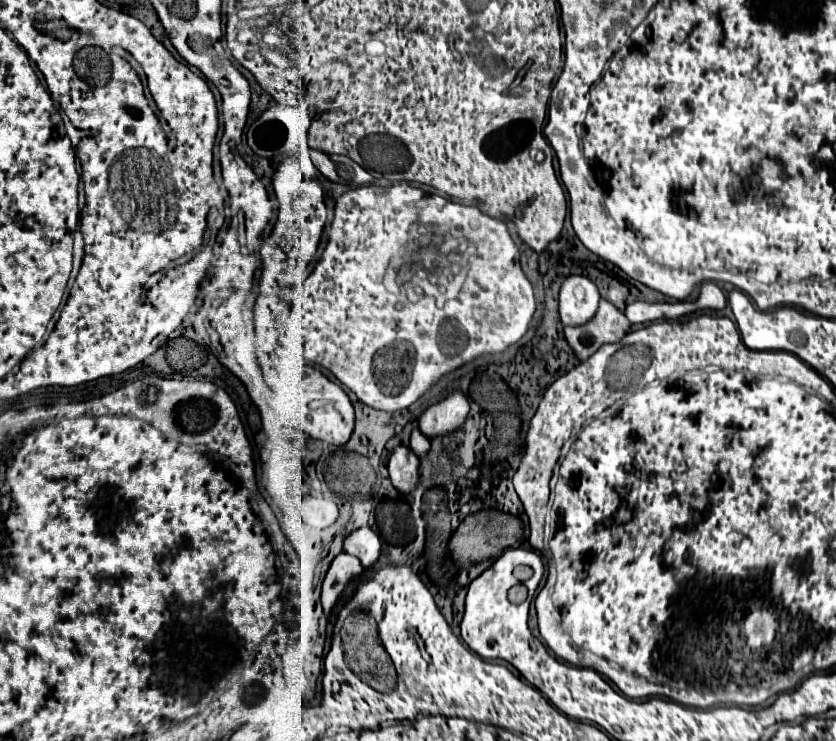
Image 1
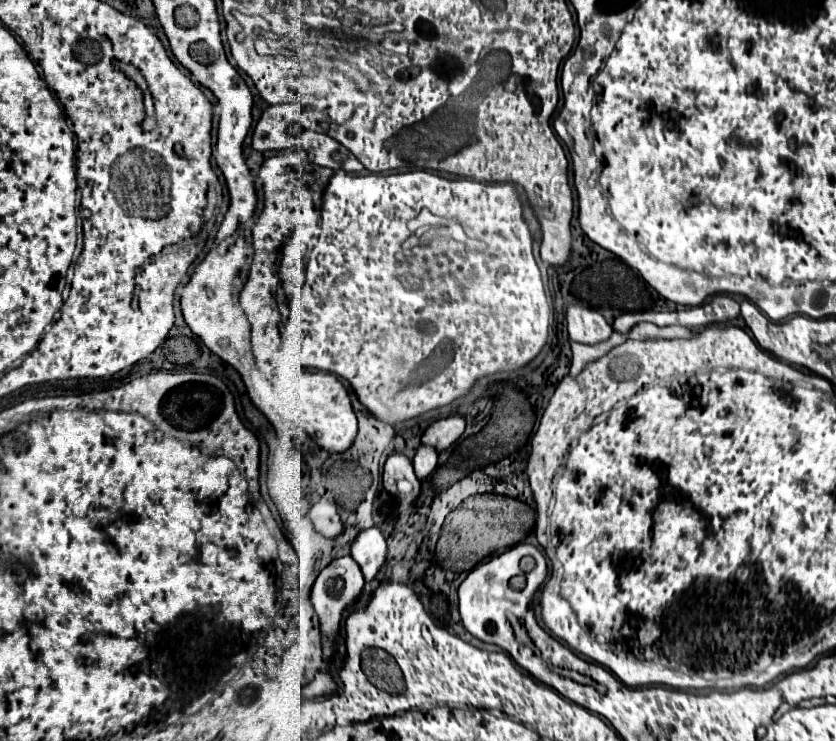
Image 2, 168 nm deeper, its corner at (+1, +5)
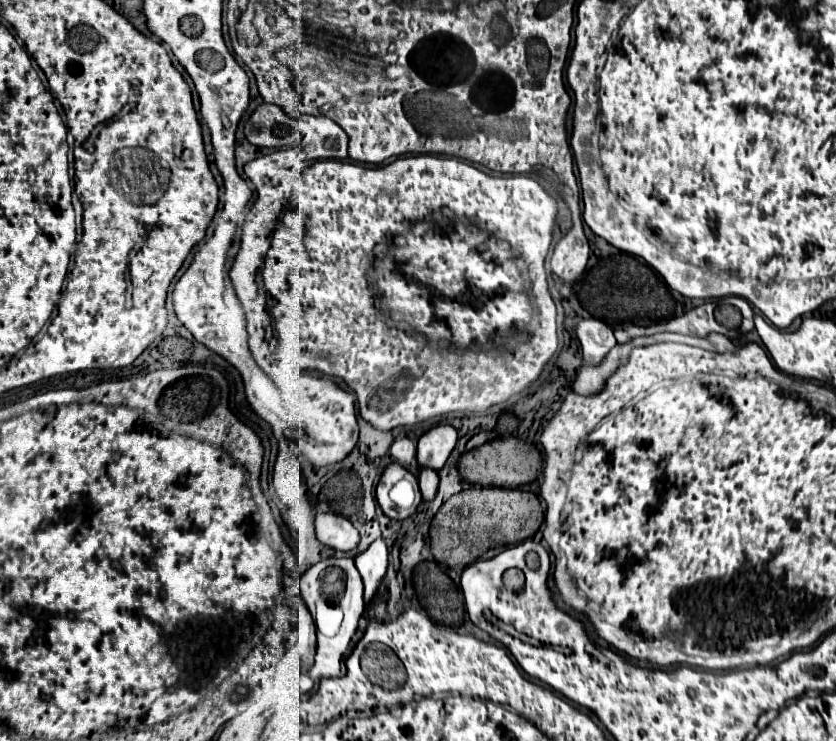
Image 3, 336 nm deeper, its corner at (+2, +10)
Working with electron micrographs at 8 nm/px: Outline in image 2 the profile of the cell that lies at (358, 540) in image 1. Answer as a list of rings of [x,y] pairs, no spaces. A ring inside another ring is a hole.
[[[376,526],[364,530],[354,540],[350,556],[360,566],[362,574],[364,574],[364,580],[372,582],[386,562],[386,540],[384,540],[382,532]]]

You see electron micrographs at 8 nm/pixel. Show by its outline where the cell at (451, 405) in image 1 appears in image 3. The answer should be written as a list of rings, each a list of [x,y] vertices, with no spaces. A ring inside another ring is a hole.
[[[437,425],[421,435],[417,445],[417,461],[421,467],[439,471],[457,443],[457,431],[453,425]]]

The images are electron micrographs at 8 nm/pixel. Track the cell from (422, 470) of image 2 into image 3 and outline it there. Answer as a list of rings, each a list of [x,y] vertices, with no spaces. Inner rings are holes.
[[[421,469],[419,475],[417,475],[417,479],[419,479],[419,487],[421,487],[423,499],[433,499],[435,491],[437,491],[437,485],[439,485],[437,471],[433,471],[433,469]]]

